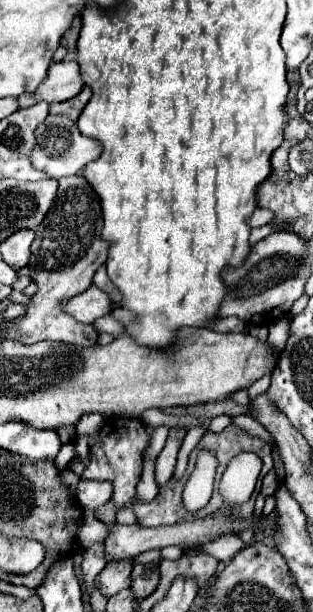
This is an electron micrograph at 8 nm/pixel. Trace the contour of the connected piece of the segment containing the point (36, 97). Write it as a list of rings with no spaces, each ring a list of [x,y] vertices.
[[[62,60],[62,62],[52,62],[48,68],[46,80],[38,86],[36,92],[32,94],[22,94],[20,108],[32,106],[34,102],[66,102],[74,96],[80,94],[84,82],[80,78],[78,64],[74,60]]]

